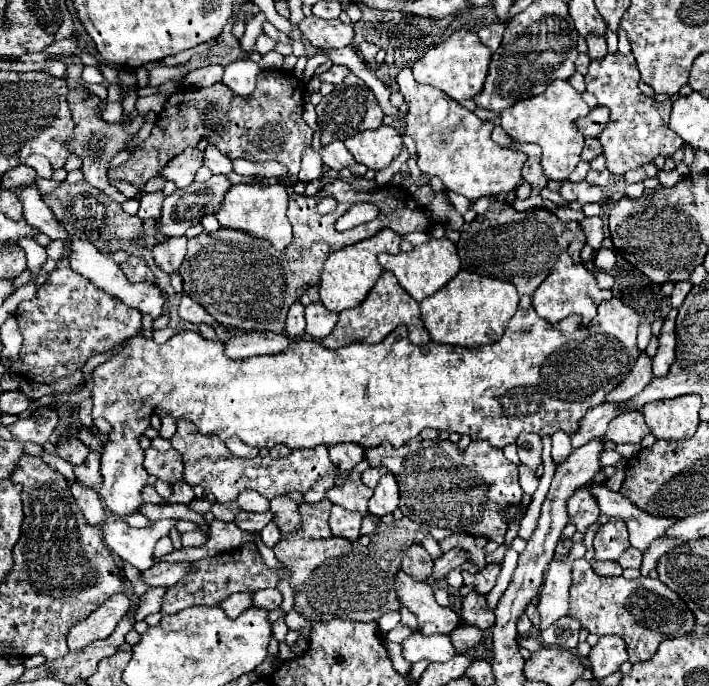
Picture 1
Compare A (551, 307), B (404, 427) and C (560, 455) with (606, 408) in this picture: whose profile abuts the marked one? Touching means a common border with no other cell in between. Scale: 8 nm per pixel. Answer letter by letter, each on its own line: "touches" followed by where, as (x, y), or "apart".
A: apart
B: touches (584, 416)
C: touches (570, 442)

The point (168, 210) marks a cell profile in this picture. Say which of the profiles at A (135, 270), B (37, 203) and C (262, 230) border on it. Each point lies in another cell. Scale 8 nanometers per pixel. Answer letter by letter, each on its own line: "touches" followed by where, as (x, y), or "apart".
A: apart
B: apart
C: touches (222, 200)

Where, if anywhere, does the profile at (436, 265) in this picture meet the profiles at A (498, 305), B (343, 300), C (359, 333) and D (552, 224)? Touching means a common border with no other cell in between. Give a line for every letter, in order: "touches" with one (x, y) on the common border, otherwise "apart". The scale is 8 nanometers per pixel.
A: touches (441, 287)
B: touches (385, 252)
C: touches (401, 285)
D: touches (458, 256)

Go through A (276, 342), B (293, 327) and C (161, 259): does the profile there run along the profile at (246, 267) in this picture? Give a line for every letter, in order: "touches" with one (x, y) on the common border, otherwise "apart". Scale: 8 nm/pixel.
A: touches (258, 330)
B: touches (286, 314)
C: touches (185, 255)

